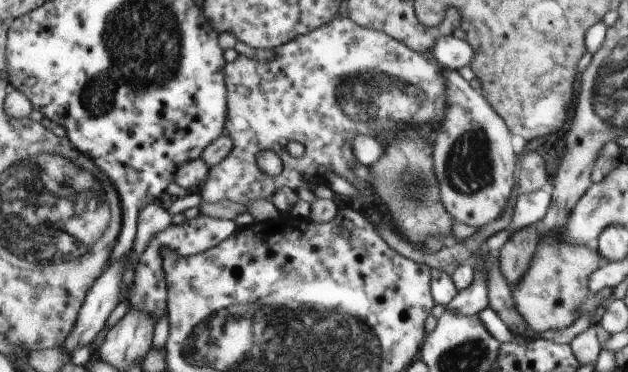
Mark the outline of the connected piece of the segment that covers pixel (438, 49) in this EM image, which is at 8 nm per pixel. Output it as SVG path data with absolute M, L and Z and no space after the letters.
M452 35L436 38L428 57L441 68L458 71L462 66L469 66L474 47L466 40Z

